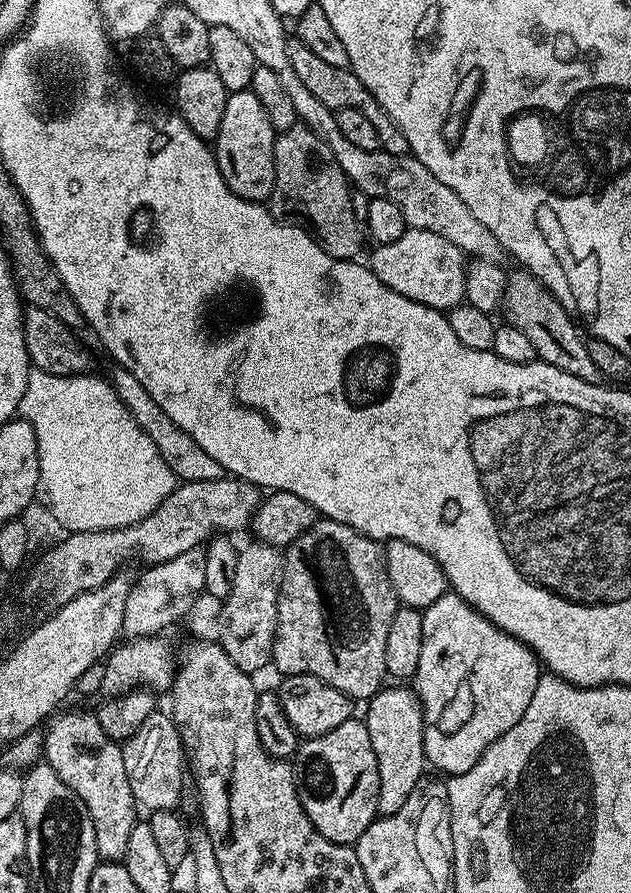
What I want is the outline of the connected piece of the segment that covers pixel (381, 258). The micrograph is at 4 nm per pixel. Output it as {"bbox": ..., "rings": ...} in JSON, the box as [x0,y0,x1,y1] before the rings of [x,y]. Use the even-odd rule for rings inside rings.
{"bbox":[370,228,466,310],"rings":[[[409,228],[402,238],[398,238],[398,242],[376,244],[373,249],[370,259],[373,274],[378,282],[402,294],[402,298],[410,298],[415,304],[441,310],[454,308],[464,300],[466,256],[458,250],[458,246],[454,246],[454,242],[446,242],[446,238],[430,234],[430,230]]]}

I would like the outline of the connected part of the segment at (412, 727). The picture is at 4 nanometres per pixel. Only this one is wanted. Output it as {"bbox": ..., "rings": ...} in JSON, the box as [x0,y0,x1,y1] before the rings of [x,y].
{"bbox":[363,686,425,816],"rings":[[[408,686],[381,687],[367,701],[368,716],[363,717],[370,734],[370,746],[374,746],[374,758],[378,758],[378,813],[380,816],[394,814],[410,798],[410,790],[425,779],[424,758],[424,705]]]}

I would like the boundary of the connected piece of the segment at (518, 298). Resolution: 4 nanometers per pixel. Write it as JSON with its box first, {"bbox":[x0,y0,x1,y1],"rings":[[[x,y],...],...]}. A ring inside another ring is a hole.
{"bbox":[502,270,605,383],"rings":[[[516,270],[516,273],[513,271],[509,275],[502,308],[505,313],[508,311],[507,323],[513,324],[515,328],[522,330],[522,334],[526,334],[526,338],[530,338],[537,357],[545,364],[558,366],[558,370],[574,374],[574,378],[582,378],[582,382],[605,383],[602,370],[598,370],[598,366],[594,366],[593,360],[590,359],[590,350],[585,337],[580,337],[581,329],[577,321],[531,272]]]}

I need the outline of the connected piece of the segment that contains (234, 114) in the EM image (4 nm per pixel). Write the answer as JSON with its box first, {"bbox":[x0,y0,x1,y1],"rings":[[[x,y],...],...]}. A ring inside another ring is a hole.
{"bbox":[214,90,277,202],"rings":[[[251,90],[229,95],[226,111],[222,114],[222,126],[218,126],[214,151],[218,170],[222,170],[226,186],[230,186],[238,198],[264,202],[271,197],[274,190],[274,146],[277,135],[270,118],[266,118],[266,110],[262,110],[262,102],[258,102]]]}

